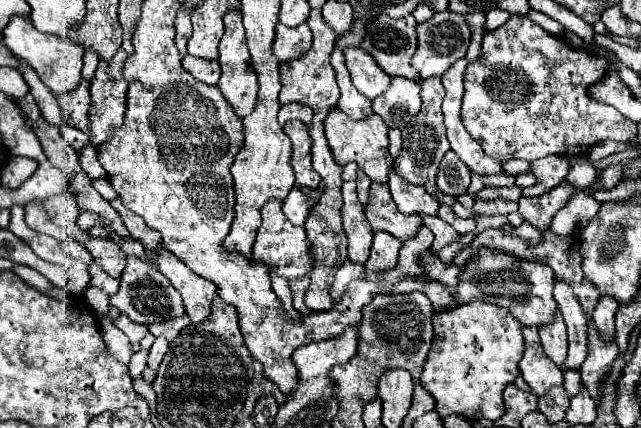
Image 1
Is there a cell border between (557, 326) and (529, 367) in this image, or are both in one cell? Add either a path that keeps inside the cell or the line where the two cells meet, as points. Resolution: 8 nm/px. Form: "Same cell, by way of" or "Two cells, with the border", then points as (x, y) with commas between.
Two cells, with the border (538, 327), (540, 343), (543, 345), (543, 350), (545, 351), (545, 354), (547, 354), (548, 359), (552, 360), (552, 363), (558, 364), (561, 367)

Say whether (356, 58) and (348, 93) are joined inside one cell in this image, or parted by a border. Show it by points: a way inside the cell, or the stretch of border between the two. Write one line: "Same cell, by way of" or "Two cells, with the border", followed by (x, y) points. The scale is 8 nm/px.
Two cells, with the border (343, 51), (353, 86), (363, 96), (372, 101)

